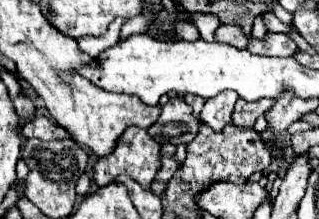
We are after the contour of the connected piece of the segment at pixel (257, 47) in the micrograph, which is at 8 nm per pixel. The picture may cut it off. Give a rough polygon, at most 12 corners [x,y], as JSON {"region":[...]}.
{"region":[[285,33],[249,39],[251,53],[291,57],[295,41]]}

